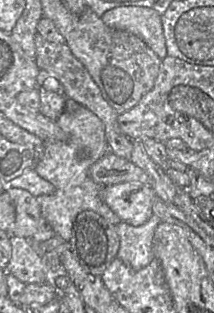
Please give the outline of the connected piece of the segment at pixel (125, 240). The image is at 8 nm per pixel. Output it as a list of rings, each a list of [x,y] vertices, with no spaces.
[[[153,214],[140,226],[132,226],[123,221],[117,224],[120,237],[117,257],[134,270],[140,270],[150,264],[155,258],[153,238],[160,222],[160,218]]]

